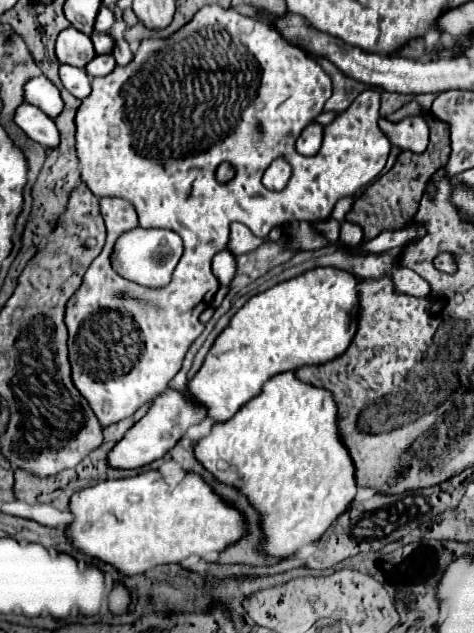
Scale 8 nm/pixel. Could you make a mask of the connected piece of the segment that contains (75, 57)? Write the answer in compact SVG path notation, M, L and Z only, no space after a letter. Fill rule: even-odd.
M73 26L59 32L57 58L61 64L85 68L93 56L95 56L95 48L87 34L75 30Z

